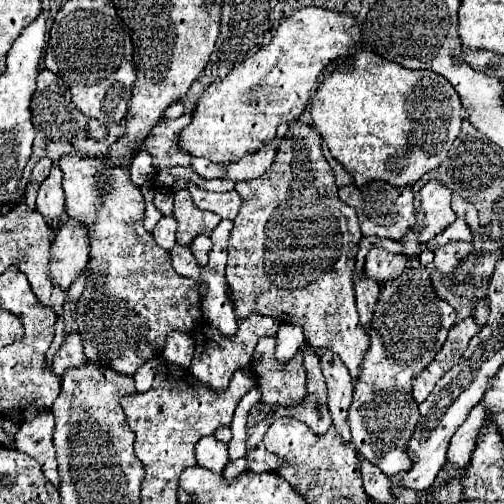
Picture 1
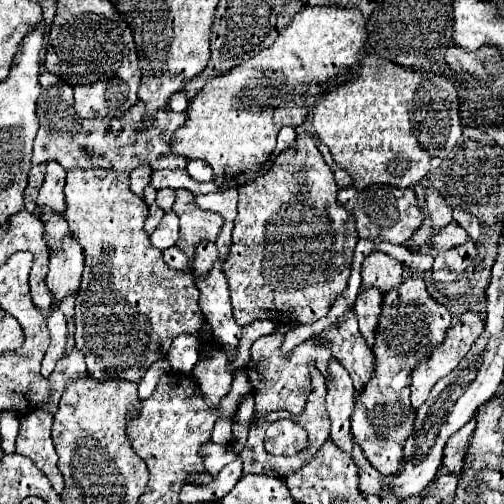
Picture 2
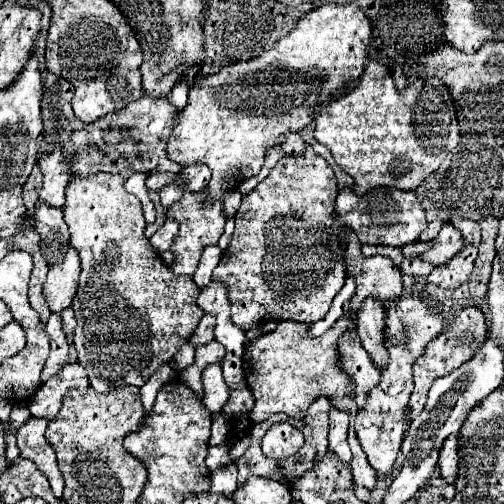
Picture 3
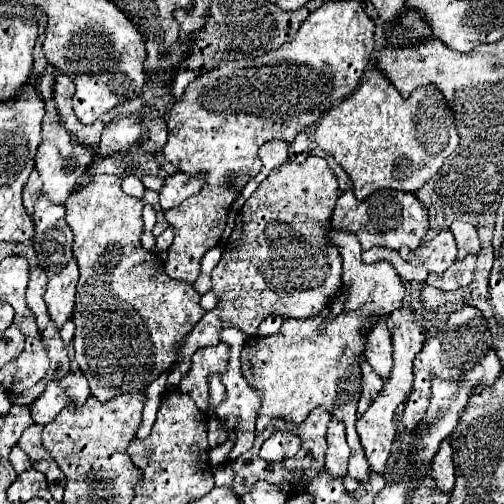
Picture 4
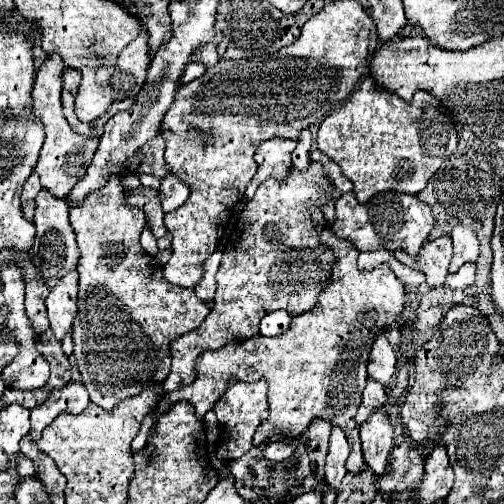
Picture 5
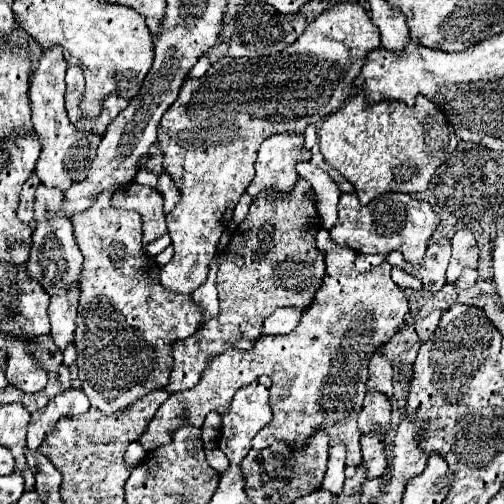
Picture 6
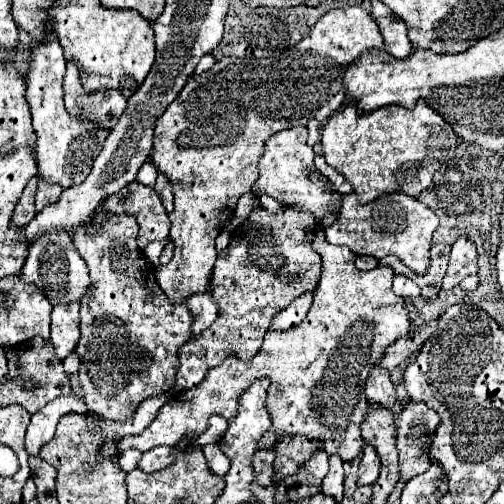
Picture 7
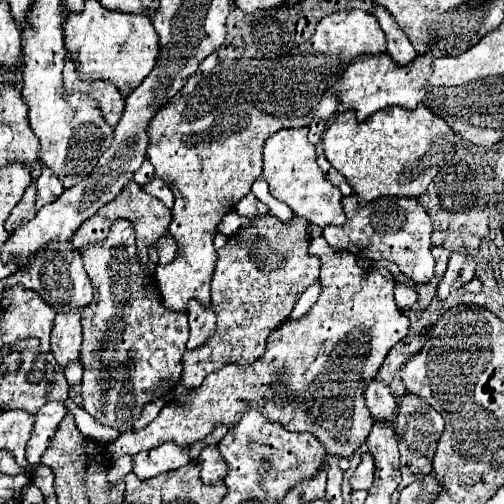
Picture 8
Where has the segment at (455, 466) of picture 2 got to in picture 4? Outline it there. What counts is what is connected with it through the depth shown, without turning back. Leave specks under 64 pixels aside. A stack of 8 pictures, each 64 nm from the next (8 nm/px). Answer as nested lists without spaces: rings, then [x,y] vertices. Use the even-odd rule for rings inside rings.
[[[444,440],[440,444],[438,454],[432,460],[432,478],[440,492],[450,492],[454,488],[454,460],[452,460],[452,440]]]

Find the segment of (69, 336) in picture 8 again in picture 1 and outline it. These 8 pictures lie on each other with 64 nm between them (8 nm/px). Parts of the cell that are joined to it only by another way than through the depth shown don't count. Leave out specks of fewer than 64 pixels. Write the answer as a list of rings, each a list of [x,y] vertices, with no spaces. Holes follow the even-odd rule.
[[[68,218],[58,230],[52,242],[52,268],[50,276],[56,286],[66,290],[78,272],[88,264],[90,258],[90,226],[86,222]]]

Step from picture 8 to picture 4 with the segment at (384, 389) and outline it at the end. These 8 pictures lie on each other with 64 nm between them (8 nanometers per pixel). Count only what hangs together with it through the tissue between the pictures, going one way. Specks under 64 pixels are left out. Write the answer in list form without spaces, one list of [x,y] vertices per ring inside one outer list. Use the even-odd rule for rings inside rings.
[[[378,318],[374,326],[368,330],[364,356],[378,376],[384,378],[392,370],[392,342],[386,318]]]

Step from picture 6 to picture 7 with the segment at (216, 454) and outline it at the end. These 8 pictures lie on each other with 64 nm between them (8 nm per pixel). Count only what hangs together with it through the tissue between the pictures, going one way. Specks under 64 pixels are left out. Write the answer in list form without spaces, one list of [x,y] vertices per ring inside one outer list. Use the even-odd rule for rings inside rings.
[[[208,444],[203,447],[204,456],[206,456],[206,462],[208,462],[208,468],[218,474],[218,476],[224,476],[230,468],[230,460],[226,458],[226,454],[220,450],[218,444]]]

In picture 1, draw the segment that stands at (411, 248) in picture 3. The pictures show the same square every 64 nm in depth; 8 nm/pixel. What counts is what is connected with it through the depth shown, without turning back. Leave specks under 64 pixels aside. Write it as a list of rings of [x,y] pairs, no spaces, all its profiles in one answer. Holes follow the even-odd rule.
[[[456,218],[440,236],[436,236],[436,244],[446,244],[450,240],[466,240],[470,242],[472,240],[472,230],[470,226],[464,222],[464,218]]]

